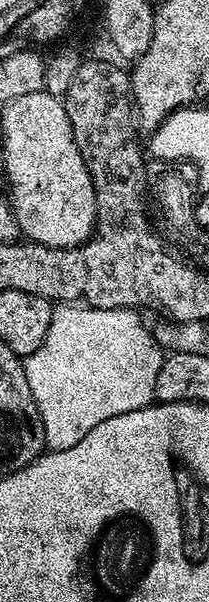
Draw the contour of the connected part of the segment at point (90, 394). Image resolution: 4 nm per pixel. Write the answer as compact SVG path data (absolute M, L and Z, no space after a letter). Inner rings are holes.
M68 302L52 309L50 330L34 354L23 357L26 382L30 382L30 394L38 406L38 414L44 423L44 443L47 451L61 452L82 442L98 422L114 418L118 414L130 414L130 410L147 408L153 403L156 391L154 382L162 366L165 353L156 344L151 331L140 321L141 313L130 308L90 308L76 302Z

